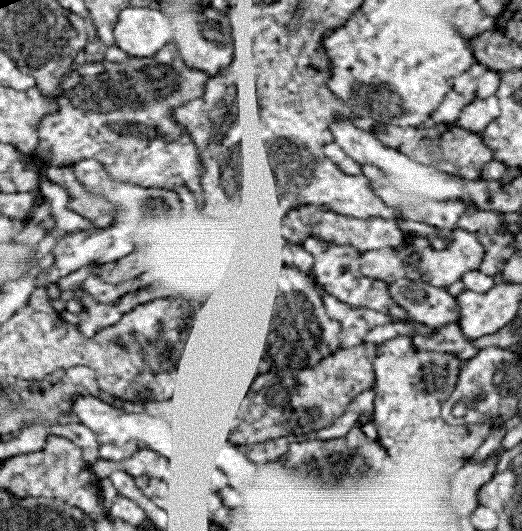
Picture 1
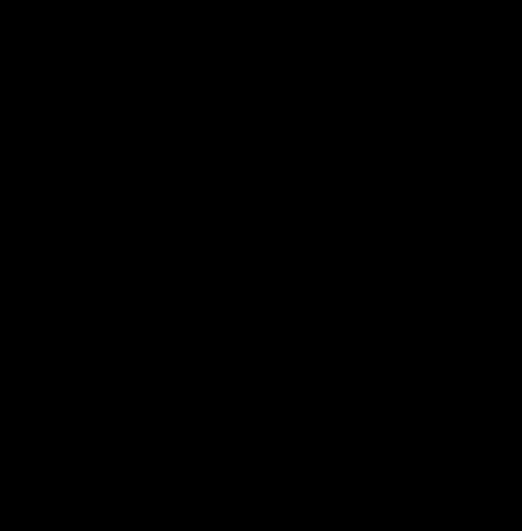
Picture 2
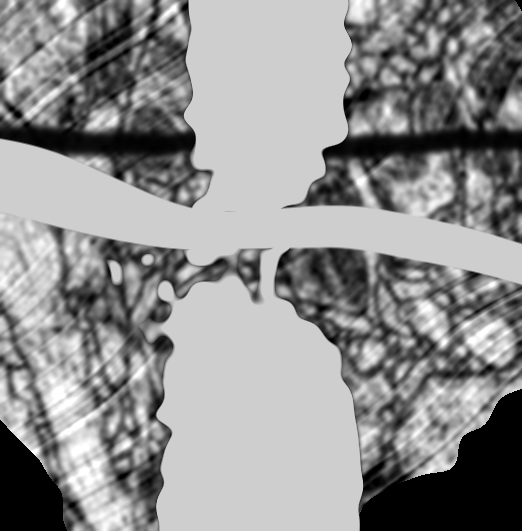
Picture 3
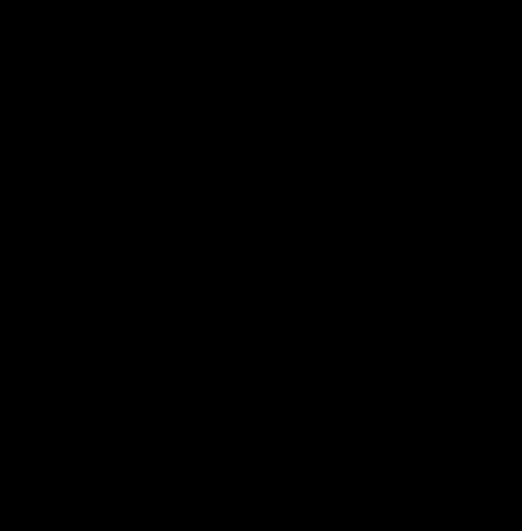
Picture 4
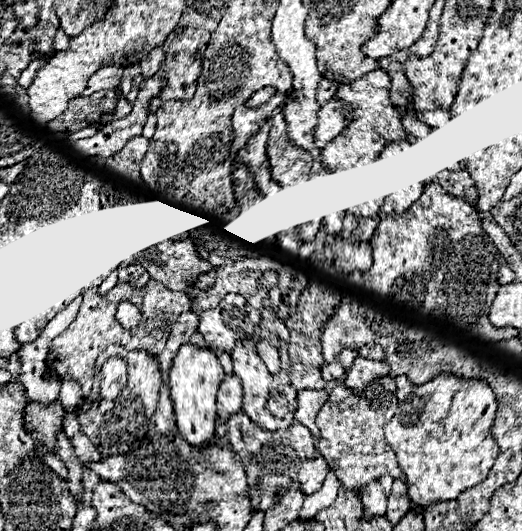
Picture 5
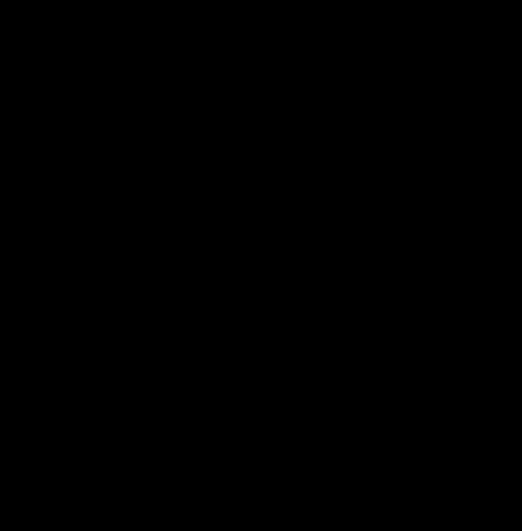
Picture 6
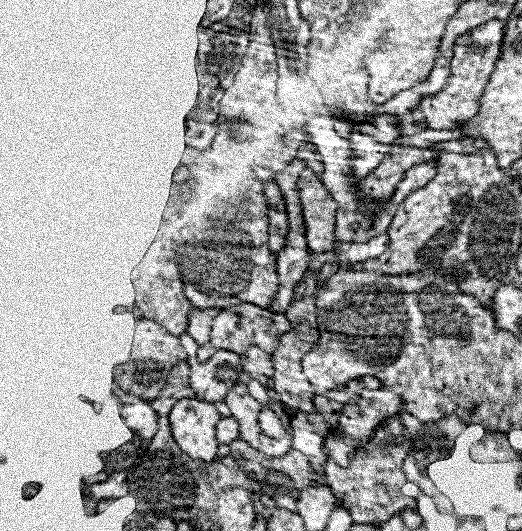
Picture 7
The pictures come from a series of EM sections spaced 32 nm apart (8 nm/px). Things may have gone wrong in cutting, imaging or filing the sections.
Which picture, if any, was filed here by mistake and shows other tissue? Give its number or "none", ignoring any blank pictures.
3

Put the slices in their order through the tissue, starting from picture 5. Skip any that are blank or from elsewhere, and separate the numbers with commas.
5, 7, 1

